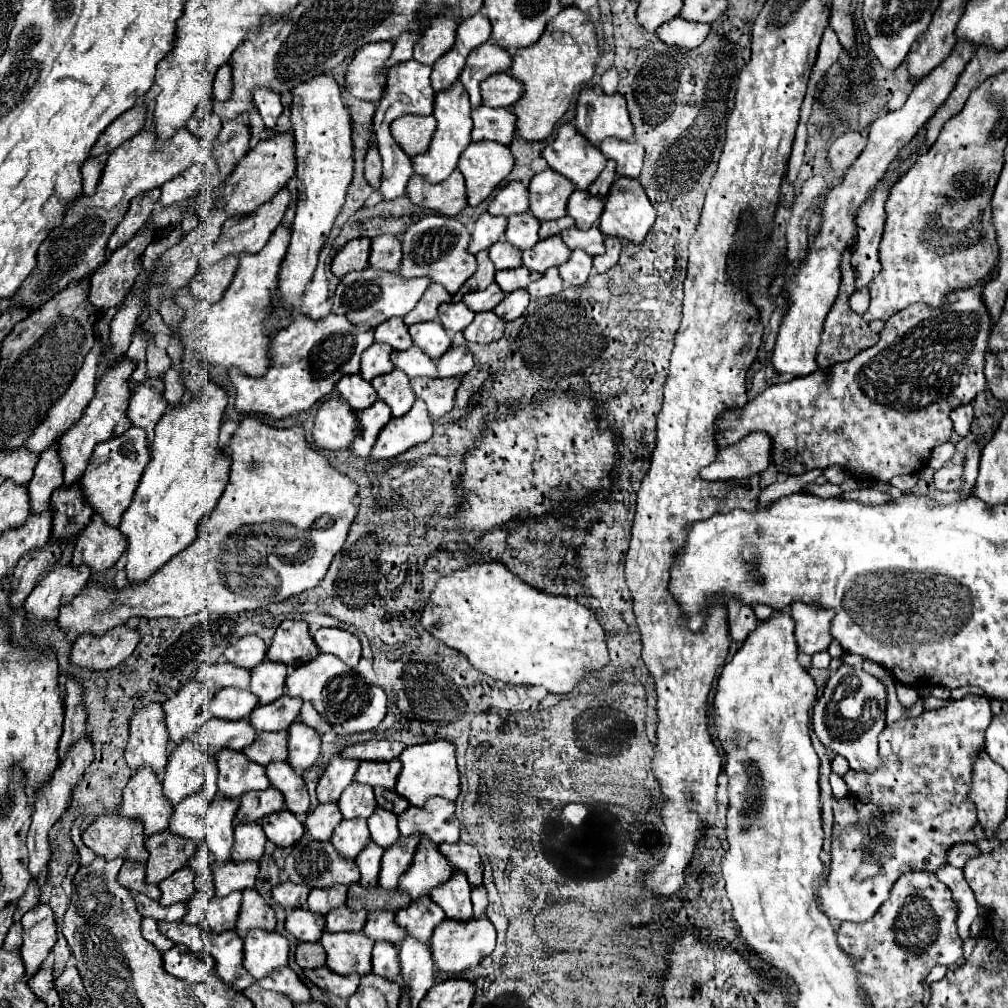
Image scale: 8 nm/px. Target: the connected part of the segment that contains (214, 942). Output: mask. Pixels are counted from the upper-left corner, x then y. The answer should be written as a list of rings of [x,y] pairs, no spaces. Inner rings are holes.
[[[207,929],[201,932],[203,951],[217,961],[217,975],[227,985],[233,985],[237,991],[247,989],[253,983],[253,977],[243,969],[243,941],[231,931],[211,933]]]

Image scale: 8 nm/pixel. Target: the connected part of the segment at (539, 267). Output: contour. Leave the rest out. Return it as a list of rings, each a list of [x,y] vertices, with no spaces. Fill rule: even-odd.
[[[553,235],[549,239],[539,241],[535,247],[523,251],[523,265],[529,271],[545,273],[549,267],[559,267],[569,261],[569,249],[561,241],[561,235]]]

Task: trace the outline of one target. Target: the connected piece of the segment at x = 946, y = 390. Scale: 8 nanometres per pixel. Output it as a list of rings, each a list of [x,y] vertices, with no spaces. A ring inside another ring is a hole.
[[[981,285],[955,291],[947,299],[947,307],[931,309],[913,305],[901,313],[893,313],[881,331],[879,343],[857,353],[851,361],[831,367],[831,383],[827,383],[825,371],[815,371],[813,375],[767,387],[755,399],[747,401],[745,407],[727,409],[717,421],[717,447],[725,449],[753,431],[763,431],[773,443],[771,457],[775,459],[775,467],[785,475],[803,475],[817,467],[841,465],[853,477],[889,483],[895,475],[917,473],[927,465],[933,447],[945,443],[953,433],[949,413],[955,407],[971,403],[977,391],[987,389],[983,357],[991,323],[981,303]]]

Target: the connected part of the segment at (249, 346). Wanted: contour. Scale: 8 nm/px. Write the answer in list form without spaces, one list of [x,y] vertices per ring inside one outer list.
[[[283,223],[275,229],[273,237],[259,253],[239,255],[239,269],[233,279],[233,285],[229,285],[223,299],[211,307],[205,323],[193,337],[195,351],[201,355],[199,365],[219,365],[225,369],[237,367],[241,373],[253,379],[263,377],[263,373],[267,371],[267,349],[271,341],[263,329],[263,319],[267,317],[273,305],[271,289],[276,289],[278,293],[277,273],[287,253],[287,245],[289,227]]]

